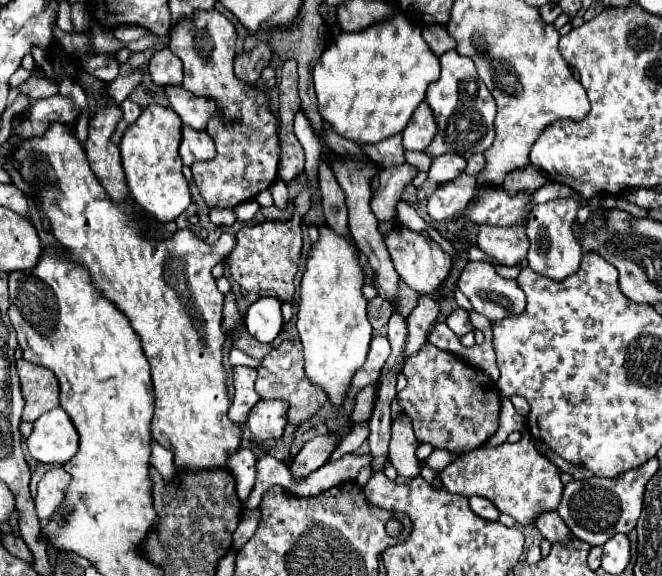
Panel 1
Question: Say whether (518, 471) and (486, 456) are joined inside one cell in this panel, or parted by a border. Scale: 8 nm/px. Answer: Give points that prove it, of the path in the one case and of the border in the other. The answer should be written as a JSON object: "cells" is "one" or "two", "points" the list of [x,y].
{"cells":"one","points":[[515,473]]}

